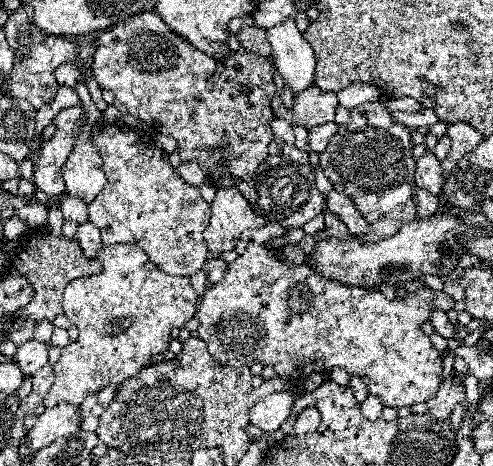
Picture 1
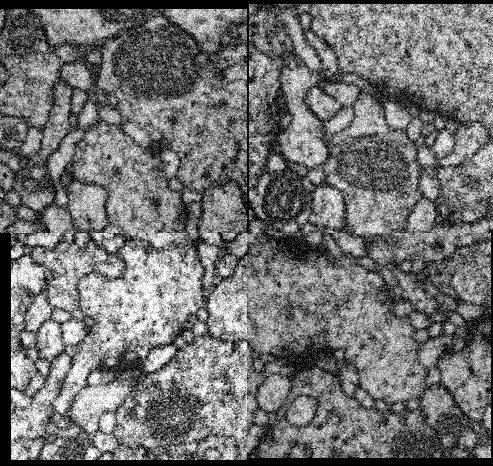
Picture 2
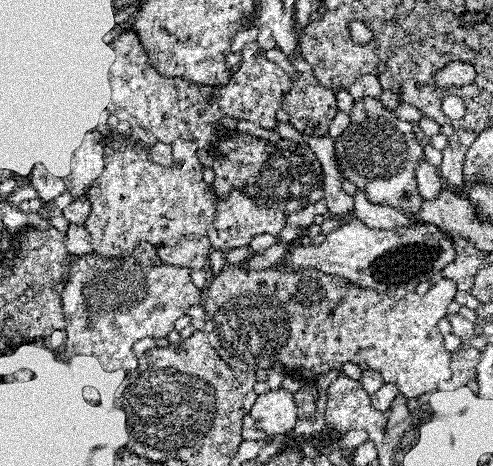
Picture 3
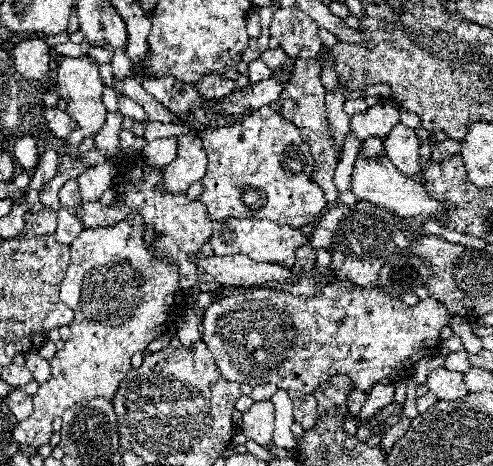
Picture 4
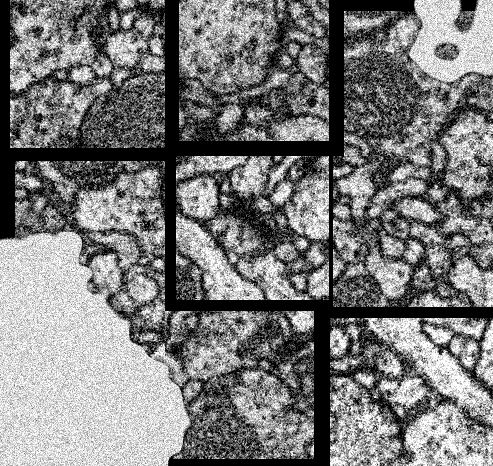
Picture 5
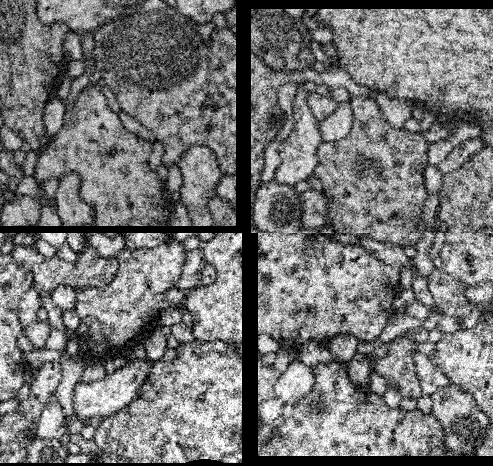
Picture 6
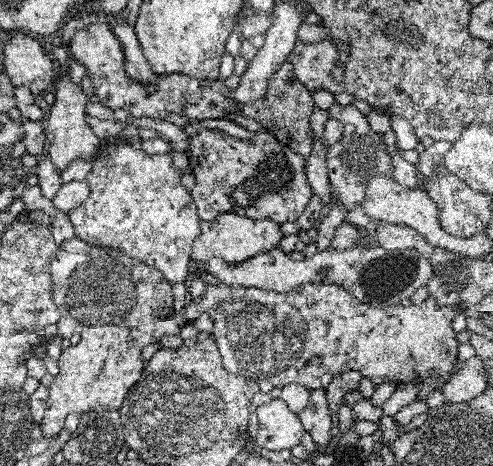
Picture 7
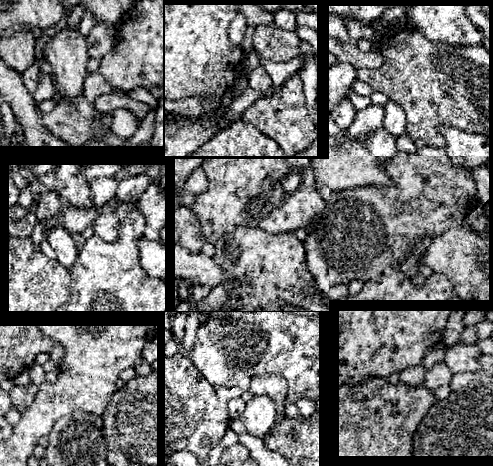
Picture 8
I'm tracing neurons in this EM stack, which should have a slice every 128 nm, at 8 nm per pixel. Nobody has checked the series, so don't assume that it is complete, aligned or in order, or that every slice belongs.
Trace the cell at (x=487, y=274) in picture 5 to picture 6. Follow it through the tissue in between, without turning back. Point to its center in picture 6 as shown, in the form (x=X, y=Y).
(x=479, y=196)

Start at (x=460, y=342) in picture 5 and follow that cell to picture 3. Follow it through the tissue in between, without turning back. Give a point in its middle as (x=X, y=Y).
(x=123, y=292)

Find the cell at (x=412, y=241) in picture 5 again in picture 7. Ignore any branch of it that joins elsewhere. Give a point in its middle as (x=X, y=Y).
(x=403, y=128)

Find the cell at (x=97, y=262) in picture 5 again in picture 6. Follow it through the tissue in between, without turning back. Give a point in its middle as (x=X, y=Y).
(x=296, y=383)

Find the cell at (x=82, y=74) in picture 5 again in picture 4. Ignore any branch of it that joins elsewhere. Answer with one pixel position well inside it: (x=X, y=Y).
(x=382, y=395)

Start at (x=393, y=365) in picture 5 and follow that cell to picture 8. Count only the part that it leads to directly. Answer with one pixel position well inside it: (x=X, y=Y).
(x=50, y=207)

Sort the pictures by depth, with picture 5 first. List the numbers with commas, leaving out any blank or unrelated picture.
5, 8, 4, 7, 3, 1, 2, 6

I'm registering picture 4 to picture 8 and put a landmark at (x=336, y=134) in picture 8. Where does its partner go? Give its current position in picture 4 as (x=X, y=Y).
(x=350, y=122)

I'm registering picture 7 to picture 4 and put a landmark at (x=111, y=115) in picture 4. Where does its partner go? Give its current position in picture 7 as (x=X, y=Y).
(x=98, y=116)

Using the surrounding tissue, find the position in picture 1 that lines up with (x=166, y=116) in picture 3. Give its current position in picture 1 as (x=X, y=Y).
(x=171, y=108)

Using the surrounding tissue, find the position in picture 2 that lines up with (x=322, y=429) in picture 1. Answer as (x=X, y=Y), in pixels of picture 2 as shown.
(x=319, y=420)

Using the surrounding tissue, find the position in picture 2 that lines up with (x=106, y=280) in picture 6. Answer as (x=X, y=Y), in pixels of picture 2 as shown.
(x=122, y=276)

